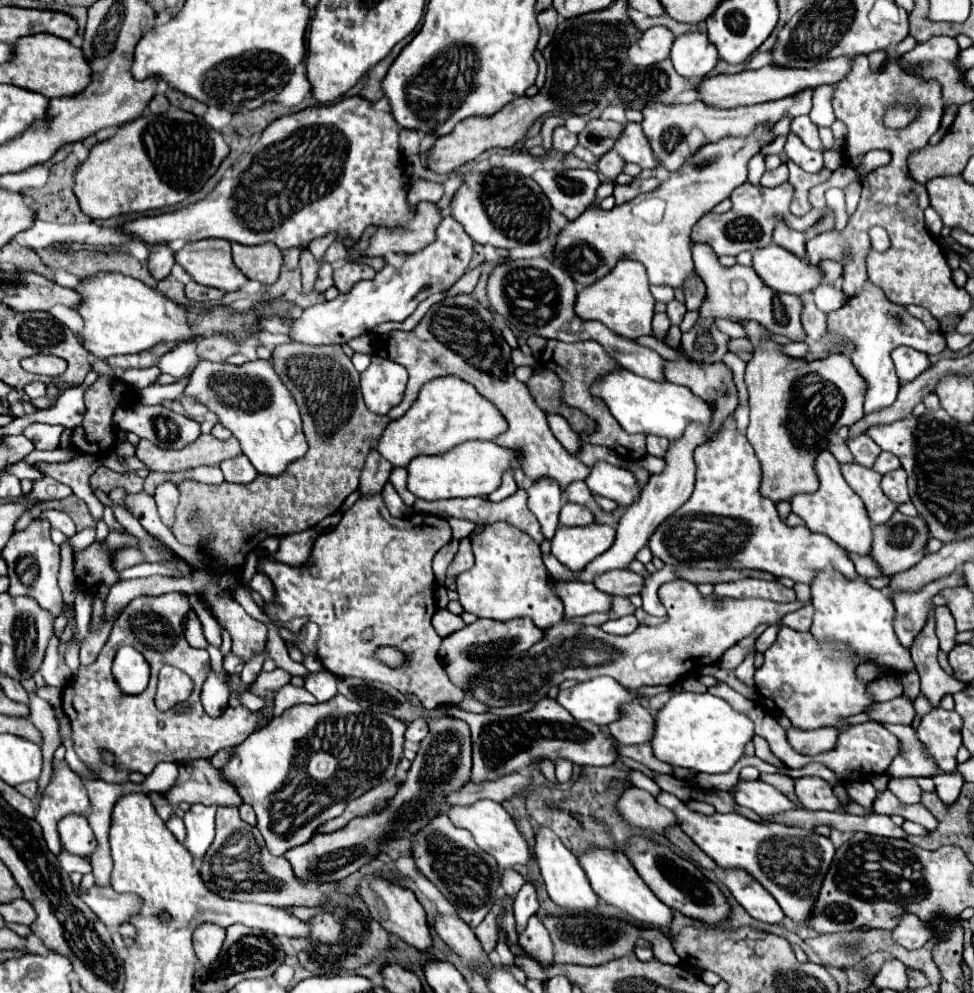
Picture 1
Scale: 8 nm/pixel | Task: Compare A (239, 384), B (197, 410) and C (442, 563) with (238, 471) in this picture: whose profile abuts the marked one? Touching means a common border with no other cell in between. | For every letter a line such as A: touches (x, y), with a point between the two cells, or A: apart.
A: touches (250, 462)
B: apart
C: apart

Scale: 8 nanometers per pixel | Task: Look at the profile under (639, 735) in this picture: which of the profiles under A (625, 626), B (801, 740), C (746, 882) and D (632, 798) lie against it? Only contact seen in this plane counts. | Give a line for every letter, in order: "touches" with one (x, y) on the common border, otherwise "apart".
A: apart
B: apart
C: apart
D: apart

